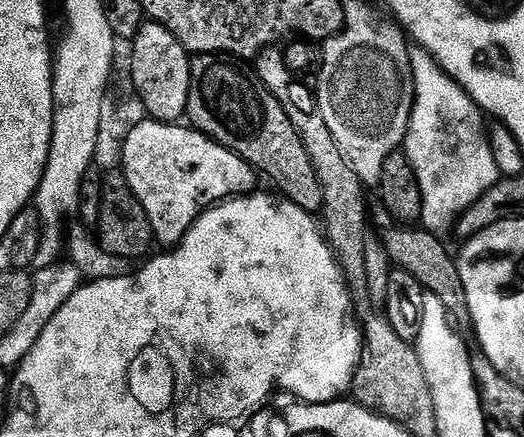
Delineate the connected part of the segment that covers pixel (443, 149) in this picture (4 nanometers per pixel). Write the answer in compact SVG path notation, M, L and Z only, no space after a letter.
M409 46L406 51L406 67L412 84L412 116L408 121L408 135L402 144L403 154L416 176L420 186L420 216L423 226L433 233L451 232L457 219L466 208L474 205L486 189L490 189L502 178L502 171L496 164L496 155L484 136L484 119L479 107L461 89L460 84L440 68L440 64L422 47Z

